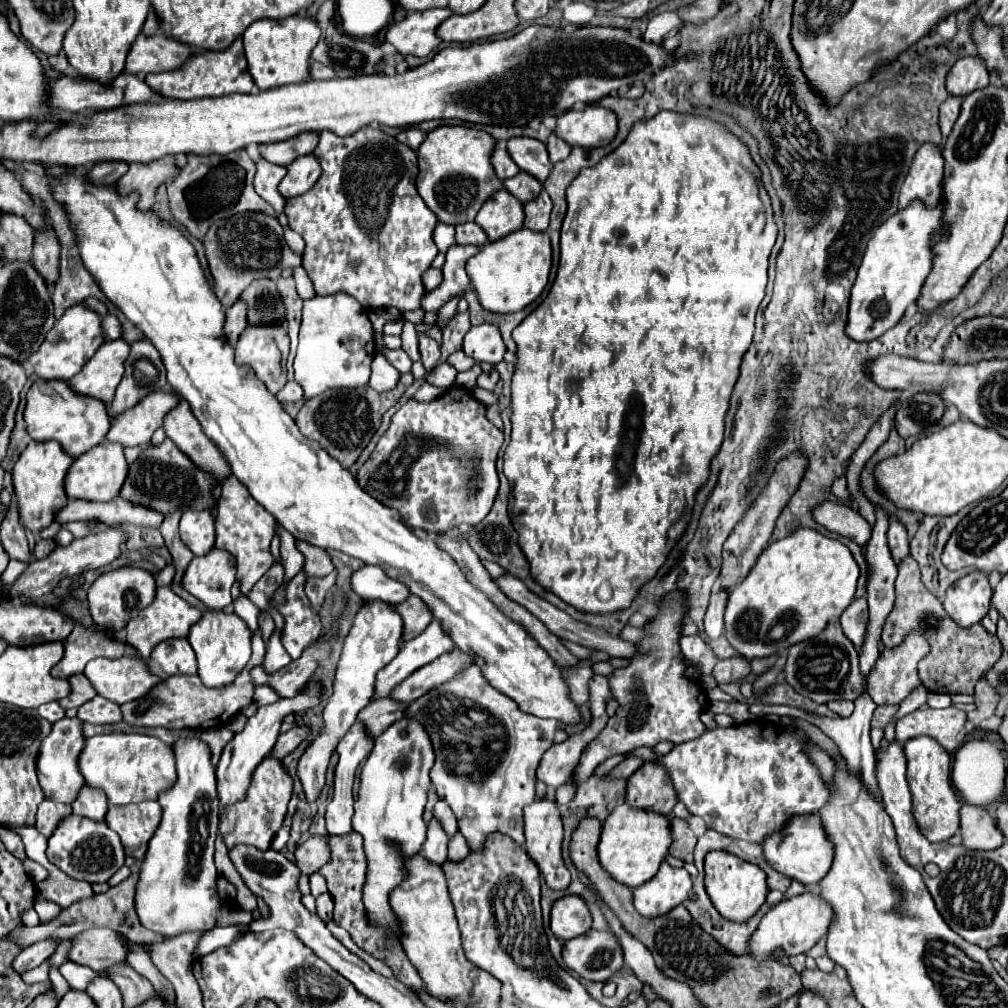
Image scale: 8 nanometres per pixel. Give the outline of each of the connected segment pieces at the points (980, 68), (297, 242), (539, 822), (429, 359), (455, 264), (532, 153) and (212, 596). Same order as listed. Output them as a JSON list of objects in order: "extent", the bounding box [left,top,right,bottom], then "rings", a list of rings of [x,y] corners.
[{"extent":[947,58,989,96],"rings":[[[961,58],[947,74],[947,92],[951,96],[967,96],[977,88],[989,84],[989,72],[985,62],[979,58]]]},{"extent":[284,228,305,255],"rings":[[[284,228],[284,238],[288,246],[297,254],[302,255],[305,248],[305,242],[301,235],[291,228]]]},{"extent":[525,798,571,890],"rings":[[[543,798],[535,800],[535,804],[525,806],[525,852],[537,864],[539,872],[543,874],[551,890],[565,890],[571,882],[571,874],[561,856],[561,844],[563,844],[563,822],[557,804],[549,798]]]},{"extent":[419,334,441,372],"rings":[[[425,334],[419,336],[419,352],[421,352],[421,362],[423,362],[423,366],[425,366],[427,372],[429,372],[429,370],[439,362],[439,358],[441,358],[441,348],[439,348],[439,344],[437,344],[433,338],[425,336]]]},{"extent":[421,246,479,312],"rings":[[[451,246],[447,252],[447,260],[443,264],[443,282],[431,290],[425,292],[425,298],[421,300],[421,308],[425,312],[439,310],[445,302],[449,302],[455,296],[463,296],[467,286],[471,284],[465,262],[479,252],[479,246]]]},{"extent":[507,138,553,182],"rings":[[[511,138],[507,140],[507,150],[513,162],[523,172],[529,172],[539,182],[545,182],[545,178],[549,178],[553,164],[547,156],[547,148],[543,142],[535,138]]]},{"extent":[181,548,236,610],"rings":[[[213,548],[205,556],[195,556],[185,568],[181,586],[211,610],[223,610],[231,600],[231,586],[236,581],[233,556]]]}]

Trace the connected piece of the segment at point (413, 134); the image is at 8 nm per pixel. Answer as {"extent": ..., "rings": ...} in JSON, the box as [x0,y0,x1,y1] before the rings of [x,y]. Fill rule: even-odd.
{"extent":[397,128,425,150],"rings":[[[407,128],[407,130],[403,130],[403,132],[397,134],[397,140],[403,142],[403,144],[407,144],[413,150],[417,150],[421,146],[423,138],[425,138],[425,132],[421,132],[419,128]]]}

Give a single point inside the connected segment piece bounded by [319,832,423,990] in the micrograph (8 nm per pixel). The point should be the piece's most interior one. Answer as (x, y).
(345, 874)

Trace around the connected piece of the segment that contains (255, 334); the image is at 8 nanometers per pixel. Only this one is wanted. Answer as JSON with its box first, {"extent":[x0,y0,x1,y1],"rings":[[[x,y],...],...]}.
{"extent":[235,326,287,394],"rings":[[[249,326],[235,346],[235,362],[249,366],[271,394],[277,394],[287,378],[281,370],[281,352],[273,340],[273,332],[285,332],[283,326]]]}

